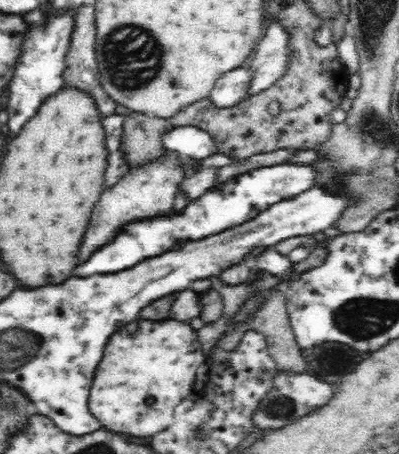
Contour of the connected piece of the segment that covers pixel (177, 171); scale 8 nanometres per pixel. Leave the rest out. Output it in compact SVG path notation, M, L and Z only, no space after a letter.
M168 151L165 157L155 162L147 163L137 168L130 168L119 181L110 188L105 188L91 213L89 227L85 231L85 237L79 247L79 263L87 261L93 251L103 247L105 243L113 241L115 235L121 233L133 222L141 219L163 217L171 214L173 200L179 193L180 181L185 177L182 169L182 162L186 160L180 157L177 152Z

